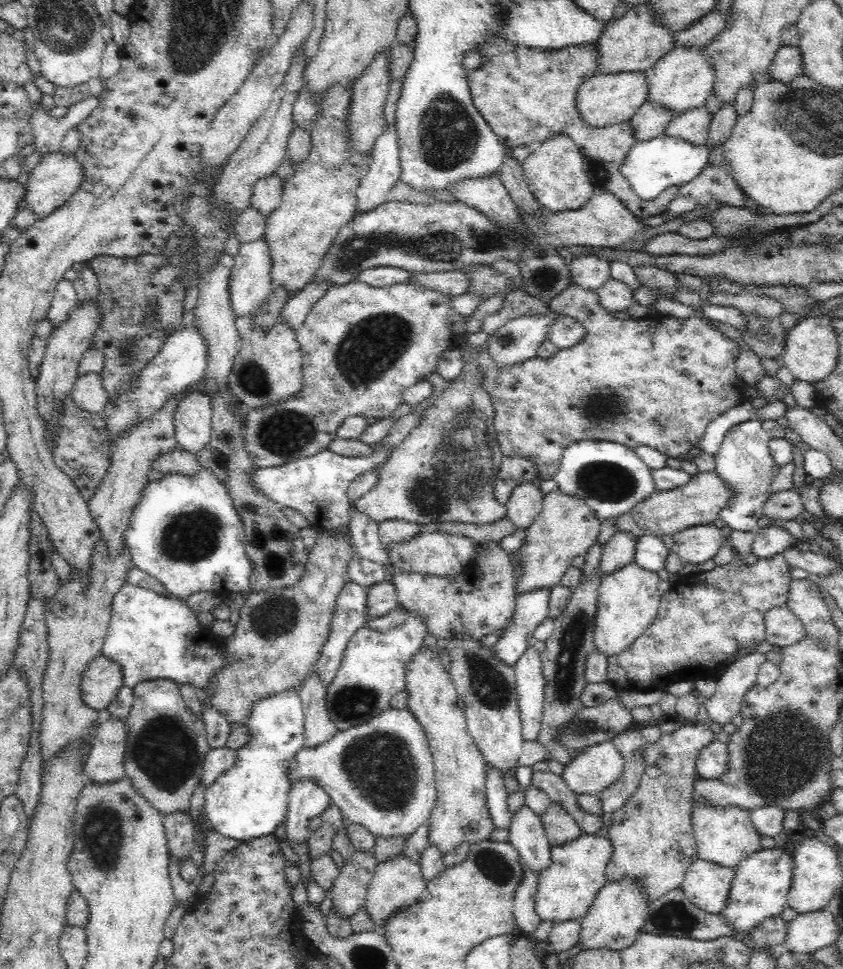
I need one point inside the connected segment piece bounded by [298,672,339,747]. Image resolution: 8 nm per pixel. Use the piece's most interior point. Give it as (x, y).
(318, 728)

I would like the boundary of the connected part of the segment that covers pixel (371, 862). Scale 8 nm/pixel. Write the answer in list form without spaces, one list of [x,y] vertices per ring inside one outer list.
[[[356,852],[350,860],[345,861],[338,878],[330,890],[332,911],[344,919],[350,920],[364,904],[366,892],[377,867],[373,852]]]

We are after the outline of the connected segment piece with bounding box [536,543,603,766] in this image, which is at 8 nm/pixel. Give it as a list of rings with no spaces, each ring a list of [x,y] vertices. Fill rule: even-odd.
[[[594,543],[585,554],[585,566],[581,570],[582,582],[578,587],[570,589],[558,585],[552,587],[549,595],[548,617],[554,619],[555,630],[552,636],[546,640],[546,649],[540,653],[542,676],[544,677],[544,703],[543,720],[540,732],[536,739],[546,750],[550,757],[547,760],[556,760],[560,764],[567,765],[577,753],[574,750],[569,753],[564,745],[557,740],[557,732],[564,730],[578,714],[586,707],[580,700],[587,680],[585,677],[588,657],[595,652],[595,613],[598,590],[603,576],[598,571],[602,554],[602,547]]]

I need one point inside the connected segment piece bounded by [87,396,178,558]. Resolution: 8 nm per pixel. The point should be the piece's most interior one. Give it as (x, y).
(111, 506)

